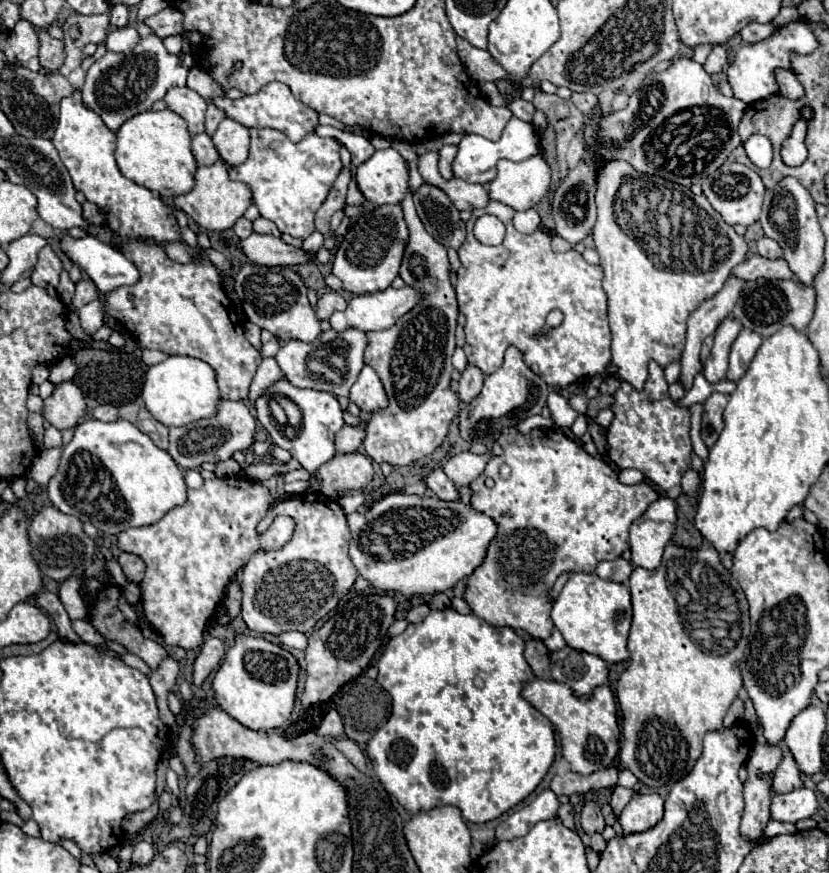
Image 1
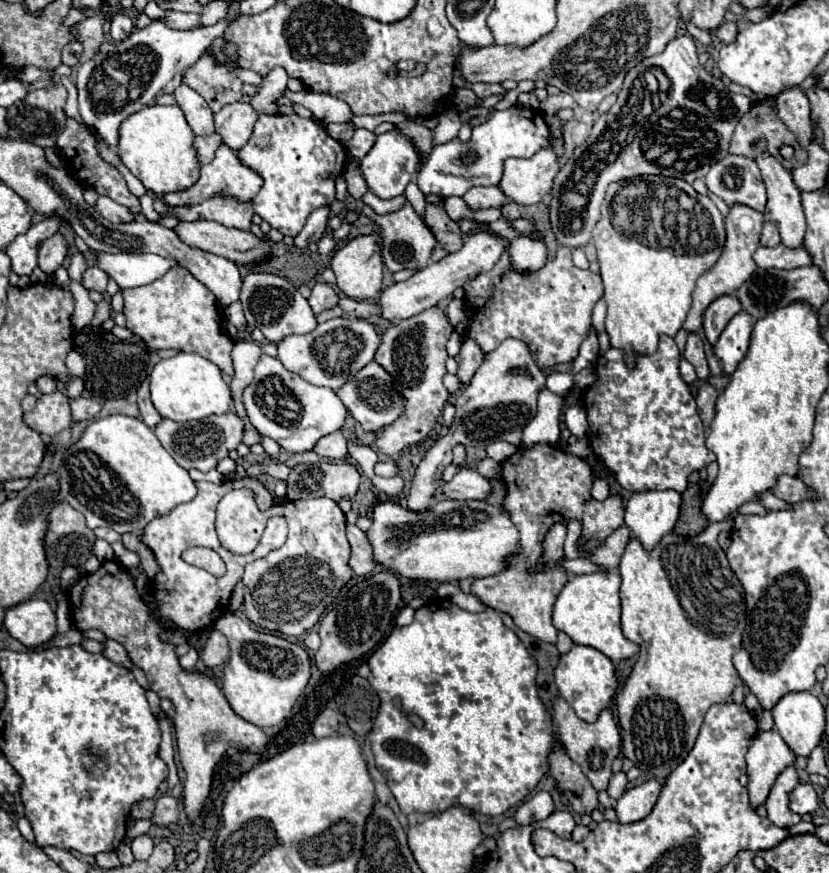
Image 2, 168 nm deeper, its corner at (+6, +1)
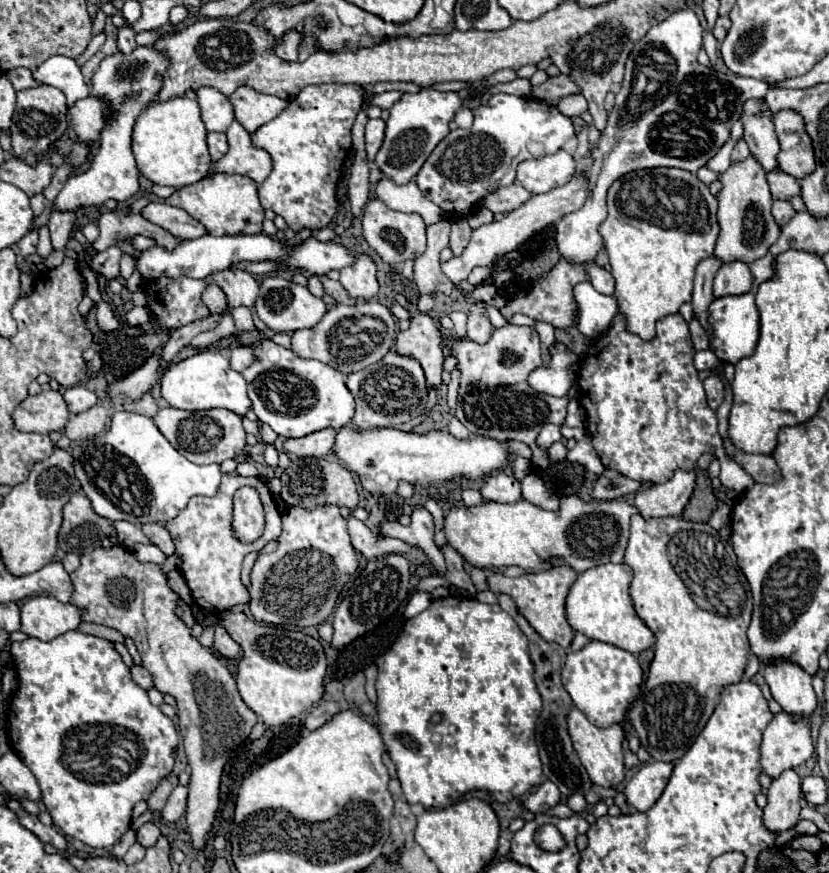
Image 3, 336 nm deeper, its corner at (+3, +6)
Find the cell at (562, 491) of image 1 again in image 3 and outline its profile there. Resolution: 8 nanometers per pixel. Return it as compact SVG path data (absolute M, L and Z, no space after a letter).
M538 572L538 574L524 574L520 578L506 578L502 574L490 574L488 576L488 586L492 592L500 594L506 592L514 598L514 602L518 604L518 610L522 612L522 616L530 622L530 626L546 640L546 642L556 642L562 648L570 648L572 638L574 638L574 630L566 620L566 596L570 586L576 580L576 572Z

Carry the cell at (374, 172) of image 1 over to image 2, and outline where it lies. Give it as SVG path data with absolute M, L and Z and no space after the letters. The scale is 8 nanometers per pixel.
M397 129L379 135L371 151L361 159L361 171L367 181L369 191L373 191L377 197L383 197L383 199L393 199L397 195L403 195L417 167L419 167L419 155L415 153L409 139L401 135Z

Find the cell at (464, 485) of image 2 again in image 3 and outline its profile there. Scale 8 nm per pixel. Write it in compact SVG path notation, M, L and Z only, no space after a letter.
M498 470L494 474L490 474L482 488L480 488L482 496L486 500L492 502L502 502L502 504L514 504L522 498L522 490L520 490L520 482L516 478L510 478L506 472Z

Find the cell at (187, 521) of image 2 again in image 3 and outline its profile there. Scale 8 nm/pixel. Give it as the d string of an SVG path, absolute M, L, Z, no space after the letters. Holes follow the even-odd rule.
M226 474L222 478L220 490L218 490L218 494L214 498L194 496L190 500L190 504L174 520L166 522L166 528L168 528L168 532L174 538L176 554L182 556L180 572L184 574L184 578L186 578L190 590L192 590L194 602L200 608L214 610L214 612L222 612L222 610L228 610L228 608L238 606L238 604L248 604L250 594L248 594L246 586L240 582L240 564L242 564L242 558L248 552L252 552L252 550L260 550L266 542L276 540L280 536L280 532L282 532L280 514L276 510L276 504L272 500L272 494L268 492L264 480L260 480L260 478L230 476L230 474ZM242 486L254 486L258 490L258 494L260 494L260 500L262 500L264 510L268 512L266 514L266 524L264 524L262 536L258 540L250 542L250 544L238 542L238 538L234 536L232 524L228 524L232 520L230 510L234 508L232 496ZM198 596L200 596L200 600L198 600Z

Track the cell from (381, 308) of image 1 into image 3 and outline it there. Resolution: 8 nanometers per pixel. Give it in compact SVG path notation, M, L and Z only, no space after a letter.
M574 174L572 180L564 186L558 186L546 194L536 194L532 196L526 204L522 204L518 210L506 214L500 222L490 222L490 224L484 224L480 228L476 228L472 232L472 240L470 244L466 246L464 254L462 256L454 256L452 260L444 262L442 264L442 272L454 282L454 284L460 284L462 280L468 278L468 274L472 272L474 266L490 266L494 264L496 256L498 254L506 254L506 252L512 252L514 248L518 248L520 244L524 244L530 236L534 236L536 232L540 232L542 228L546 228L548 224L554 224L558 220L562 220L562 216L578 210L584 202L586 202L586 196L588 196L588 188L586 188L586 174Z

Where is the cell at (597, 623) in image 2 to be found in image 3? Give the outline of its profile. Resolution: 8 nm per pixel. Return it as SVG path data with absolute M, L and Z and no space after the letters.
M602 564L578 574L578 580L572 584L566 598L566 614L570 626L588 636L590 640L600 640L624 648L632 654L640 654L656 644L654 634L634 612L634 602L630 600L630 582L632 568L626 564Z

